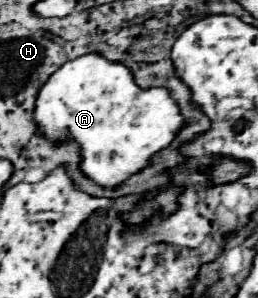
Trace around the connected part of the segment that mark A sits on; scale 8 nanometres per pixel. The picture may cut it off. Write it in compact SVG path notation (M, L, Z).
M99 53L81 55L73 61L67 61L45 81L35 101L33 121L37 123L37 135L53 143L77 143L81 149L79 167L83 175L105 189L117 189L125 183L125 179L147 169L151 165L151 157L169 147L173 137L177 137L177 133L185 127L185 117L167 87L141 89L127 65L109 61Z

